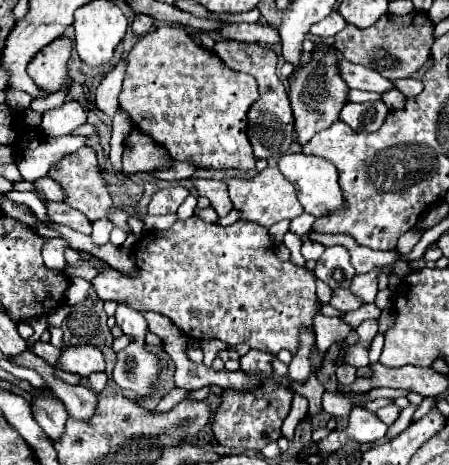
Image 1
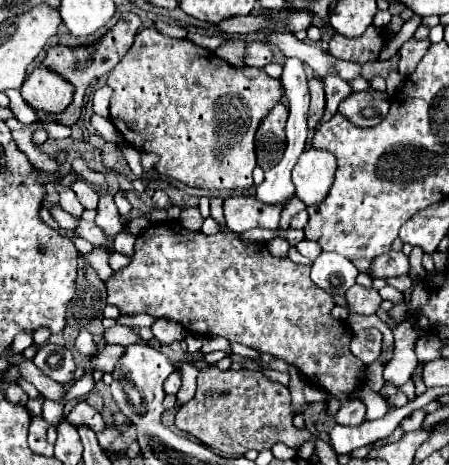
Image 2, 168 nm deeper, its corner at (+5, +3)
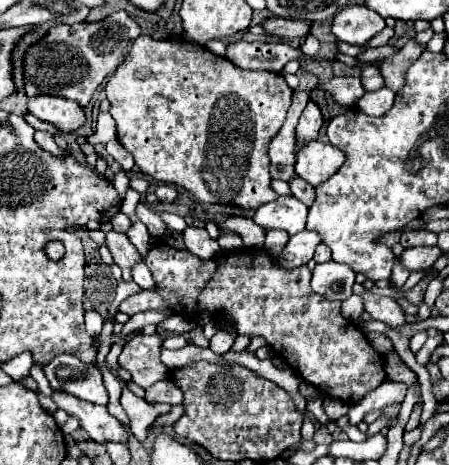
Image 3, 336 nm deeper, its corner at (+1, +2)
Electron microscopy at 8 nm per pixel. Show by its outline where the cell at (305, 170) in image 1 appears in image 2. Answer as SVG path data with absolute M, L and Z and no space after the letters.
M305 149L293 167L293 185L295 195L307 205L321 203L335 179L337 163L335 157L329 151L317 151L317 149Z

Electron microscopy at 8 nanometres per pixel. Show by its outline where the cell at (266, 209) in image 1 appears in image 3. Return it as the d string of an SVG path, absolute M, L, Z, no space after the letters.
M269 230L265 236L265 250L279 254L283 250L283 246L289 242L289 234L283 230Z

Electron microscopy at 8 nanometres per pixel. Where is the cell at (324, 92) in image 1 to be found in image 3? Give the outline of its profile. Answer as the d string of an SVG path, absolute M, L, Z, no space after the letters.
M309 102L297 124L297 144L317 140L317 132L321 128L321 124L323 124L323 118L321 118L317 104Z

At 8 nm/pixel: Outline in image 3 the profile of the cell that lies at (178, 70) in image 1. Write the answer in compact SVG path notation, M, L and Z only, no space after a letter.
M139 36L125 62L109 78L105 92L111 102L109 112L117 122L117 140L133 154L143 174L159 182L171 180L169 184L183 186L199 202L233 204L241 210L257 210L279 198L271 188L267 146L281 130L293 96L281 74L243 70L187 40L169 42Z

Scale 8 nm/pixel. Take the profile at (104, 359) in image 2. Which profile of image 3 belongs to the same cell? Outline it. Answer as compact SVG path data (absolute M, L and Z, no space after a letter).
M139 334L129 340L119 356L119 364L131 372L133 382L141 388L167 378L167 366L159 360L163 338L159 334Z

